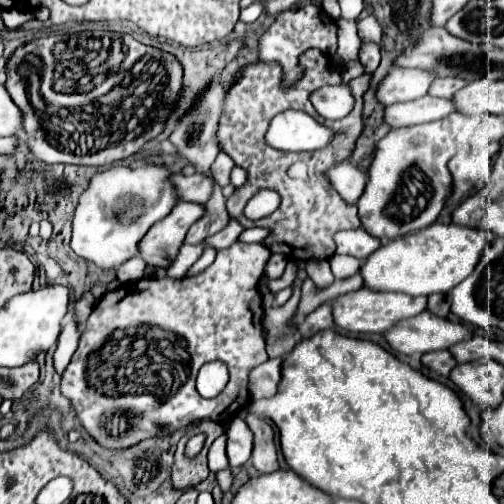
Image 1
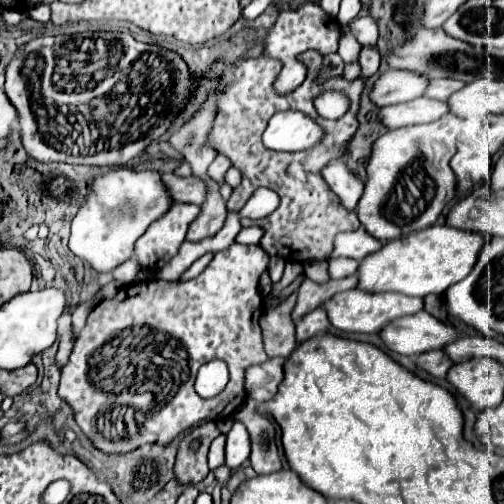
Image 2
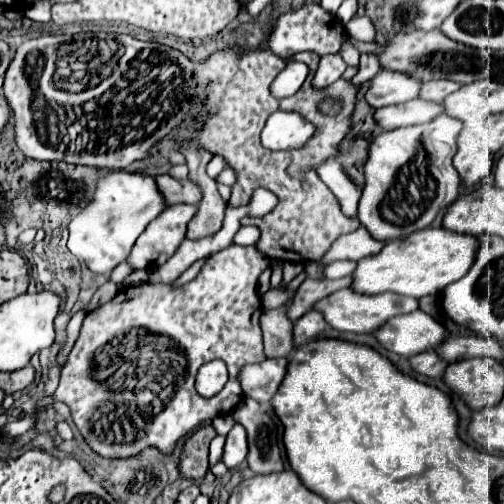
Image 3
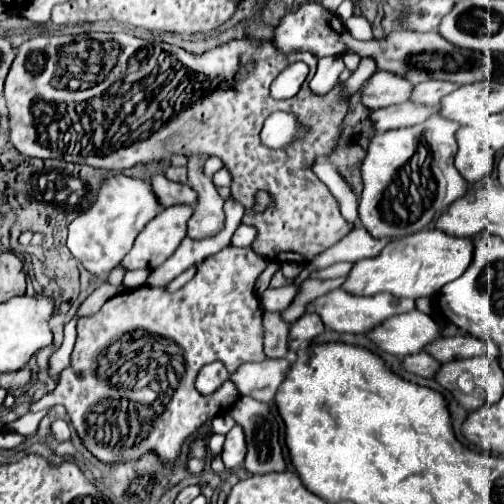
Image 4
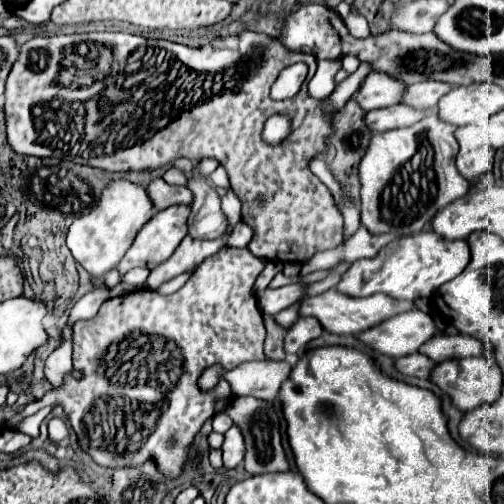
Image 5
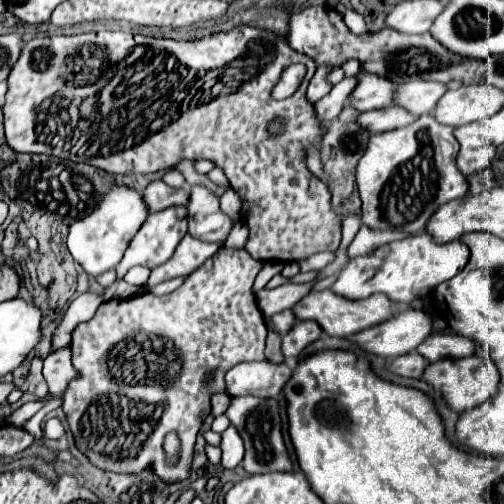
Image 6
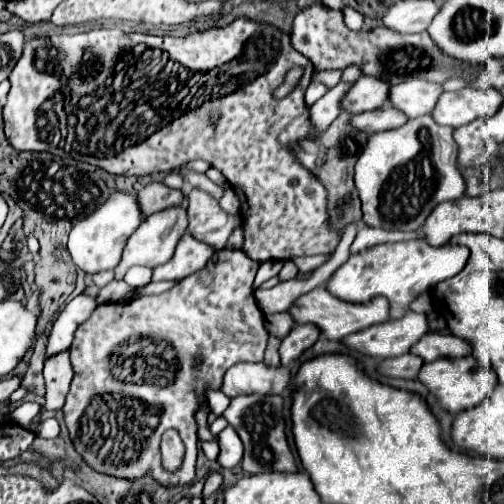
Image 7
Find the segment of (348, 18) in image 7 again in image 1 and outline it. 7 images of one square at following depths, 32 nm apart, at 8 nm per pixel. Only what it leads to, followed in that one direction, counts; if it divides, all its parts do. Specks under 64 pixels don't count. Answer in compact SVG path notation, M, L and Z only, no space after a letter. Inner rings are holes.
M372 14L358 18L356 20L356 28L358 28L358 38L362 42L380 42L380 38L382 38L382 28L374 20Z

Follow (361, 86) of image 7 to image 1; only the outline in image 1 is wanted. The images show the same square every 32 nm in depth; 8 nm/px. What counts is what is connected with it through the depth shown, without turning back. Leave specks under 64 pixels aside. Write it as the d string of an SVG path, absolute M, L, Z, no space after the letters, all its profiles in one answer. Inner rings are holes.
M392 68L376 88L376 100L384 106L408 102L424 96L436 76L416 72L416 68Z

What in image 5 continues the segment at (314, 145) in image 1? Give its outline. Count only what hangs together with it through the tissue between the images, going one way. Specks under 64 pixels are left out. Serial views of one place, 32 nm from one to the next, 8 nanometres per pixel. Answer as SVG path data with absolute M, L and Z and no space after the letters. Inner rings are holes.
M278 114L278 116L272 116L266 126L264 126L264 138L270 142L270 144L278 144L280 140L284 140L284 136L290 134L290 120L288 116L284 114Z

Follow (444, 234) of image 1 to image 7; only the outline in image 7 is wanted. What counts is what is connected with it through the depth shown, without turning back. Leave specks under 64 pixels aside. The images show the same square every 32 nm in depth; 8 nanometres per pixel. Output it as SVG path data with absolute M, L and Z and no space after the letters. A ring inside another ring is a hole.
M424 238L410 242L378 244L358 254L350 254L350 258L330 276L326 290L332 292L332 296L352 304L366 304L374 296L384 296L390 302L390 320L398 320L408 312L408 306L418 294L462 272L466 260L468 260L468 250L464 246L434 248L428 246Z

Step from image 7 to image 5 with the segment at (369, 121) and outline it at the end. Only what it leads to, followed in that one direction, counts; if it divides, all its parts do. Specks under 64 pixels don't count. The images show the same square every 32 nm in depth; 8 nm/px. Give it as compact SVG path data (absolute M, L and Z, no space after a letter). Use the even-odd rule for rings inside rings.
M394 104L388 108L372 110L364 114L364 124L372 132L388 132L394 128L404 128L410 124L416 124L416 120L422 120L426 112L412 112L412 108L404 108L404 104Z

